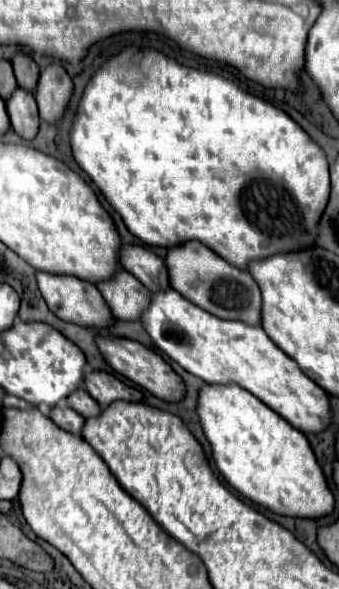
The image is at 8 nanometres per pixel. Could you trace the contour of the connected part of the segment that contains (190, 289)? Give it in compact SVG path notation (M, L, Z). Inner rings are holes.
M196 240L172 246L164 258L164 264L168 268L170 286L192 304L204 308L218 318L260 324L260 290L246 270L228 264L220 256L216 256L216 252Z

